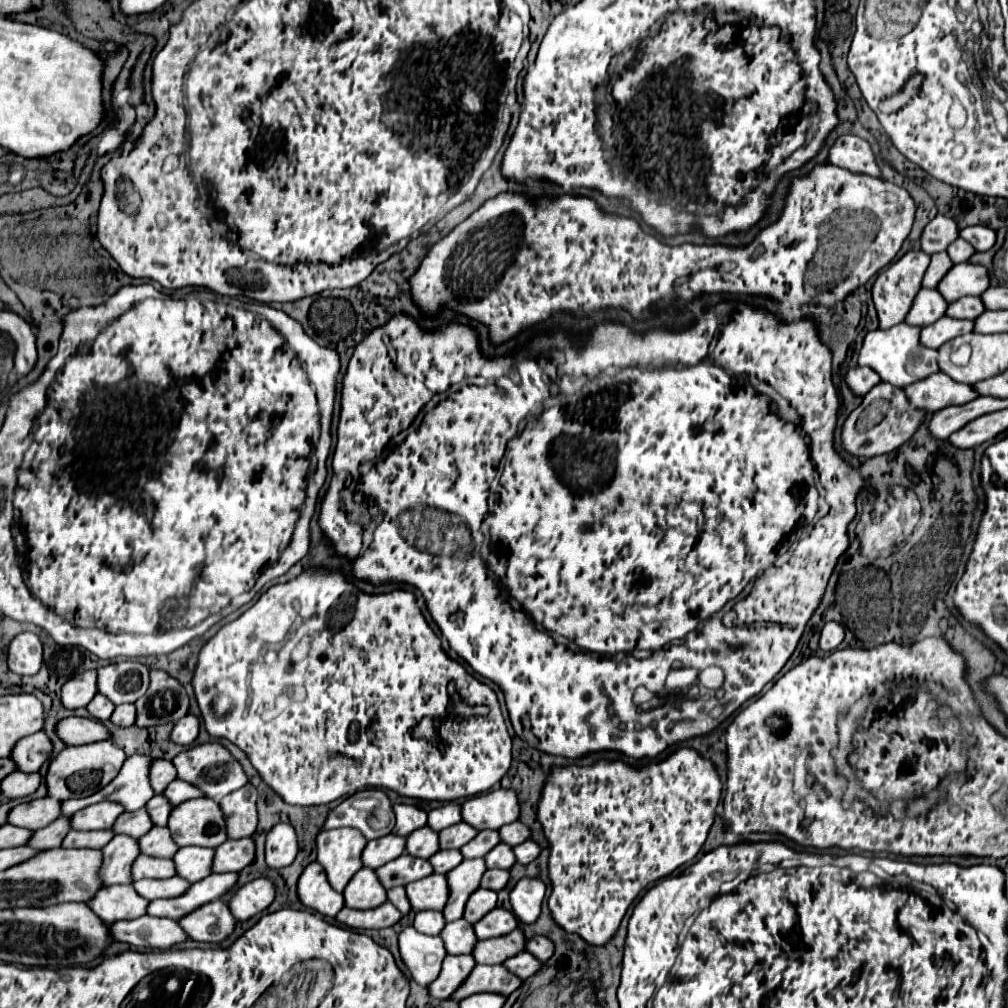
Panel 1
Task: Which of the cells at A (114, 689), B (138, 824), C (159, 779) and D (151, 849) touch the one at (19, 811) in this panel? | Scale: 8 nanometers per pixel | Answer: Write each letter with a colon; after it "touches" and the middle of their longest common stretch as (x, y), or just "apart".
A: apart
B: apart
C: apart
D: apart

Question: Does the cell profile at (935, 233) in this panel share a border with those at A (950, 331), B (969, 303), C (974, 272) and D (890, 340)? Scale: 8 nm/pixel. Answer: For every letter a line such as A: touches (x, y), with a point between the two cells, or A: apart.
A: apart
B: apart
C: apart
D: apart

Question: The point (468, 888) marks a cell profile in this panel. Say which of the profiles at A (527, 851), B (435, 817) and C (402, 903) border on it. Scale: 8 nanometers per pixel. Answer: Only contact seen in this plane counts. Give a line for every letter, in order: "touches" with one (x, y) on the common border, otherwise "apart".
A: apart
B: apart
C: apart

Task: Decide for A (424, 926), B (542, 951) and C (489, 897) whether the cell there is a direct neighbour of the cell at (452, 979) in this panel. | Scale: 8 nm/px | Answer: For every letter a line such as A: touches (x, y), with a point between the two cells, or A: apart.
A: apart
B: apart
C: apart

